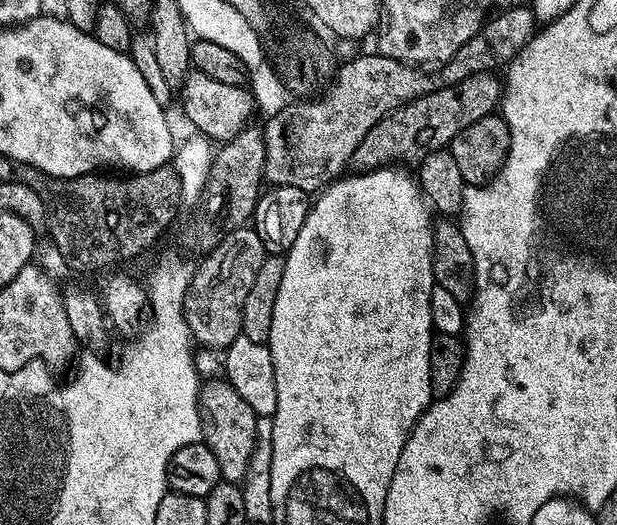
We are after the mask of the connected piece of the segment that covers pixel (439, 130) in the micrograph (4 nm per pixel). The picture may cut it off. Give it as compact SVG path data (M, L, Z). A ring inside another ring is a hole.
M494 72L472 75L460 80L457 85L439 85L414 102L392 111L364 136L353 161L359 162L362 165L359 167L367 171L395 163L398 159L414 164L433 150L447 149L450 141L464 128L468 128L468 124L476 124L476 120L484 120L484 116L499 109L504 82L496 75Z

